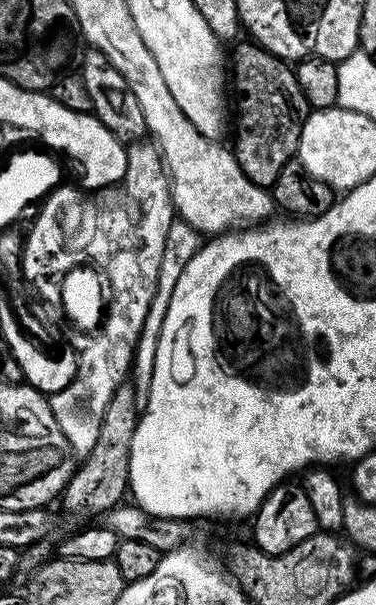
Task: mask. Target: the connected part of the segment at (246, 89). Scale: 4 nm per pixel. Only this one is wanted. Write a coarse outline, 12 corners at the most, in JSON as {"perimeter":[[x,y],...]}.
{"perimeter":[[254,41],[229,71],[238,170],[270,189],[309,108],[290,62]]}

